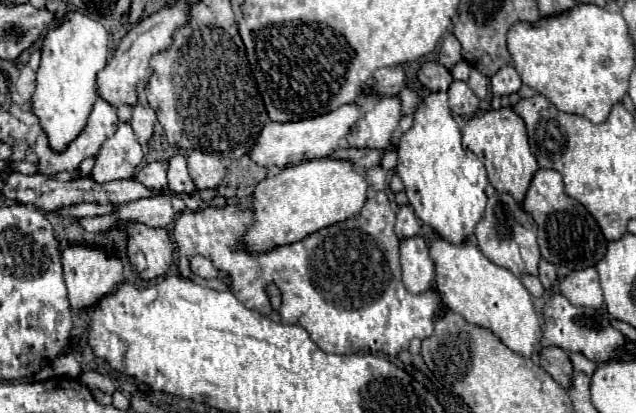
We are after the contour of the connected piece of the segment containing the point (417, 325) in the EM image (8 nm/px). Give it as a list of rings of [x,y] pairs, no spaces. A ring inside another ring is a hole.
[[[380,191],[376,197],[366,199],[366,205],[362,211],[342,223],[334,223],[330,227],[324,227],[312,235],[308,235],[304,241],[276,247],[270,253],[264,255],[248,255],[240,245],[238,237],[242,237],[244,229],[252,225],[252,211],[242,211],[238,205],[228,205],[222,209],[208,207],[204,211],[192,213],[184,211],[176,219],[174,225],[174,239],[178,243],[178,253],[180,261],[178,267],[182,269],[182,277],[202,285],[202,287],[212,287],[212,289],[226,289],[226,283],[220,279],[202,279],[196,277],[190,271],[190,257],[196,253],[208,257],[216,269],[224,269],[232,275],[232,293],[250,309],[258,309],[262,315],[270,315],[270,301],[266,287],[272,283],[280,289],[282,293],[282,305],[280,305],[280,317],[286,323],[302,325],[312,341],[326,353],[382,353],[388,357],[396,357],[400,351],[408,349],[408,343],[414,337],[426,339],[434,331],[434,315],[440,305],[440,297],[434,289],[422,293],[422,295],[412,295],[406,291],[402,277],[400,277],[400,259],[398,259],[398,237],[394,233],[394,219],[396,213],[390,209],[388,195]]]

